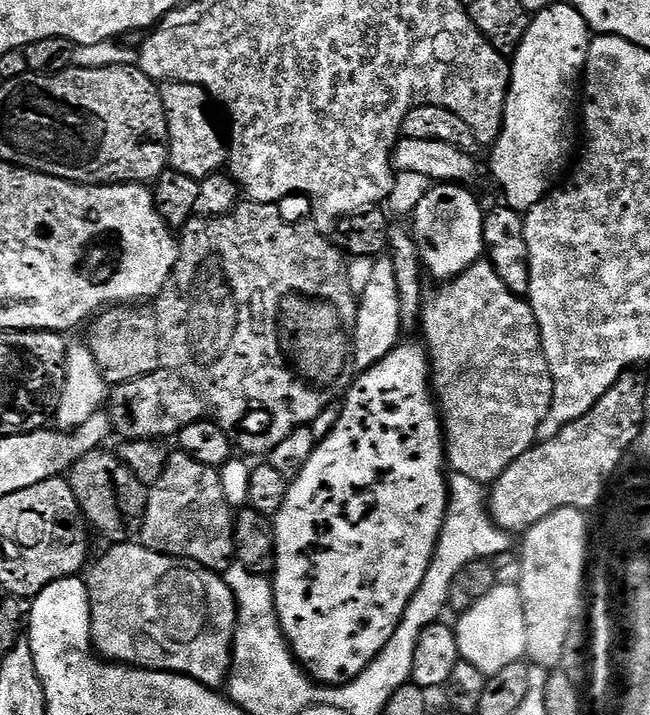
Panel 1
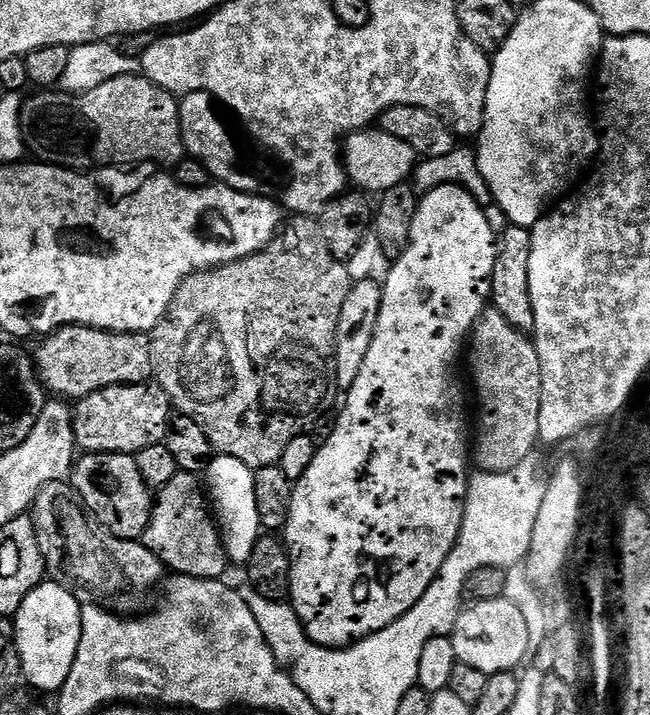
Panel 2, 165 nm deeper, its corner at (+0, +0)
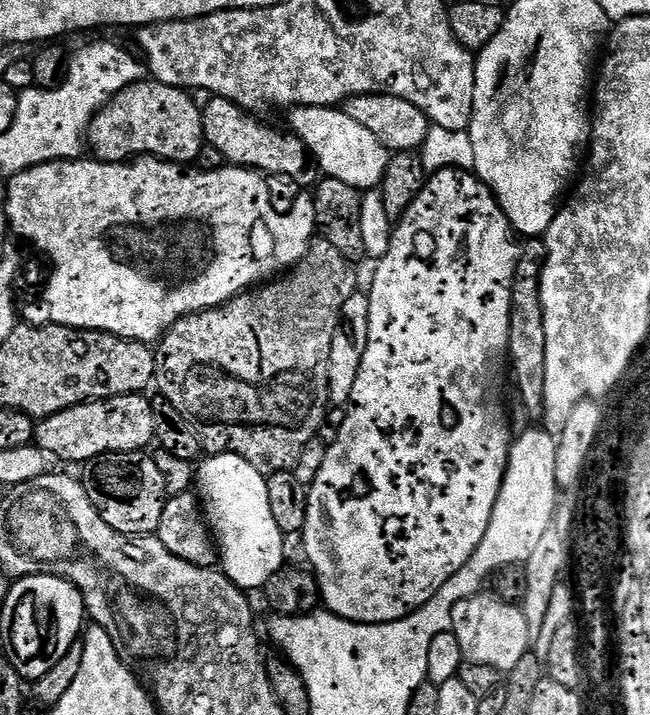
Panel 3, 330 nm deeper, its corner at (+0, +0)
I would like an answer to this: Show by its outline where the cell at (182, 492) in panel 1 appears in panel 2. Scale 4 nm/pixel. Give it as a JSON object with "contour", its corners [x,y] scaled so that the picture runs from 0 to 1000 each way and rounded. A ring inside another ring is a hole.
{"contour":[[[303,662],[268,663],[255,680],[245,684],[234,708],[234,723],[220,747],[218,759],[231,768],[260,801],[297,806],[311,811],[337,811],[354,794],[345,751],[338,747],[322,695]]]}

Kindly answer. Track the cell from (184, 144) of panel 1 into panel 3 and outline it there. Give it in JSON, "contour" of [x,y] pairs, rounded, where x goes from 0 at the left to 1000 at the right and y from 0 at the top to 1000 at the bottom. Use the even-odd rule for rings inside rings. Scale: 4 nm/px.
{"contour":[[[326,134],[322,145],[312,147],[311,176],[314,200],[345,218],[352,231],[365,235],[386,235],[402,243],[438,246],[443,252],[468,252],[474,246],[477,220],[472,207],[458,192],[429,185],[425,179],[411,179],[403,169],[377,152],[343,140],[340,134]]]}

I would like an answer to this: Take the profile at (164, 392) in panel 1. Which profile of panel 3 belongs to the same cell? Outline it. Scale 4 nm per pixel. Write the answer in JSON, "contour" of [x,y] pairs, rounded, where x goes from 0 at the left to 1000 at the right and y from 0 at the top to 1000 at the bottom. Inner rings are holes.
{"contour":[[[222,551],[206,554],[177,554],[168,559],[142,559],[137,565],[108,568],[82,582],[69,582],[54,594],[52,621],[75,639],[88,638],[105,649],[134,650],[155,638],[168,638],[172,632],[220,632],[240,614],[237,607],[237,573],[234,559]]]}

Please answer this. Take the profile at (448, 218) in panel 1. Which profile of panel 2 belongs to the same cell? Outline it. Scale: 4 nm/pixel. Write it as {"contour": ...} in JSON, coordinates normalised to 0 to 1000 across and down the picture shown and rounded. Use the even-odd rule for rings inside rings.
{"contour":[[[703,257],[674,260],[645,276],[637,316],[631,316],[631,338],[620,355],[598,373],[588,393],[588,434],[582,439],[575,478],[569,478],[563,506],[557,506],[557,517],[551,529],[545,529],[545,540],[534,544],[531,554],[535,555],[529,559],[529,572],[517,582],[508,618],[488,625],[483,646],[477,646],[477,657],[471,657],[471,663],[454,673],[449,684],[446,724],[434,745],[443,778],[449,783],[446,843],[468,884],[497,906],[534,906],[537,901],[549,901],[577,884],[594,881],[594,876],[618,864],[618,859],[631,855],[646,841],[649,831],[655,831],[711,741],[714,703],[720,701],[723,670],[723,599],[720,604],[720,582],[714,578],[714,543],[702,527],[702,508],[708,503],[708,491],[712,487],[715,491],[717,477],[725,471],[728,459],[737,453],[740,442],[752,429],[757,413],[766,330],[762,323],[757,326],[757,313],[745,297],[749,295],[742,287]]]}

